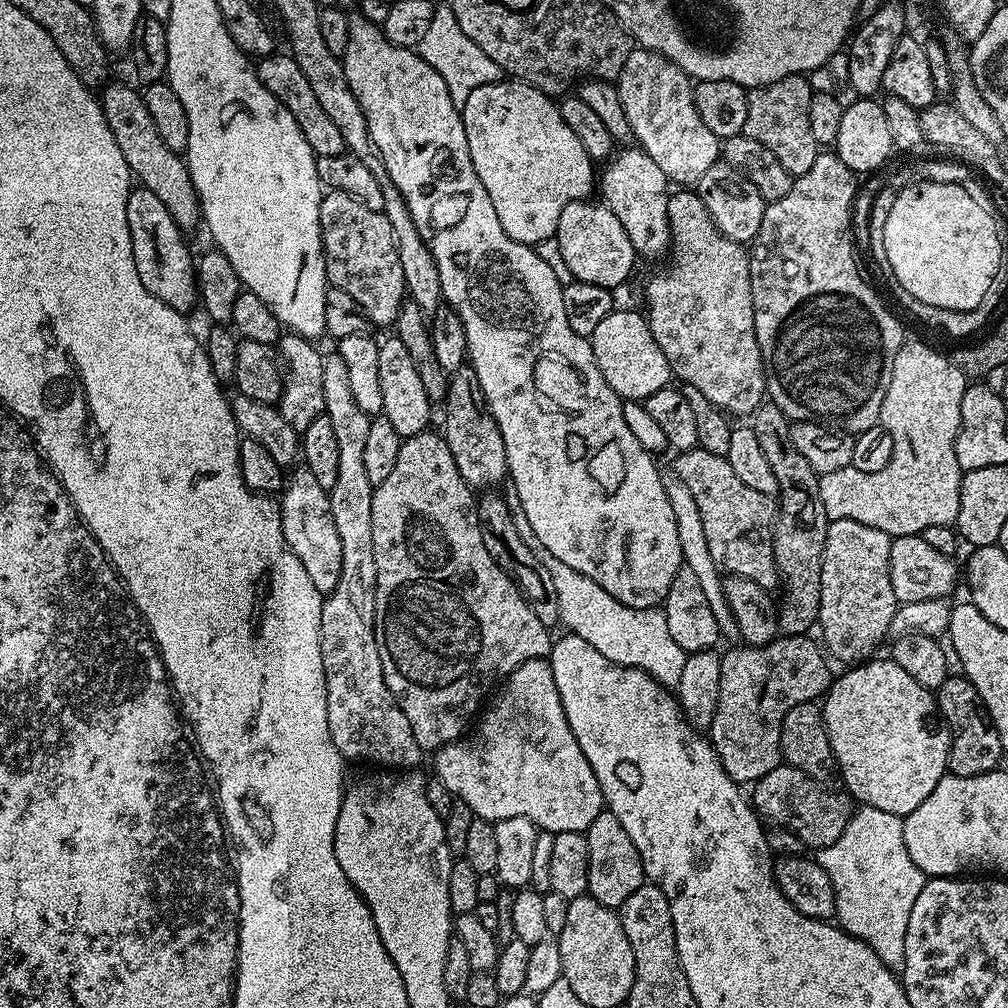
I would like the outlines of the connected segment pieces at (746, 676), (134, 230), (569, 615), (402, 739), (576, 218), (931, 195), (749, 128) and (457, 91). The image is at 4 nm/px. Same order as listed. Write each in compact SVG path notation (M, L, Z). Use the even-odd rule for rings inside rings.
M780 634L760 648L729 647L732 649L720 657L718 710L714 714L710 739L726 774L741 786L761 780L781 764L782 718L786 718L794 706L811 704L823 697L829 687L829 661L821 645L817 641L816 645L812 638L808 634Z
M143 186L133 187L126 198L126 226L130 226L130 242L134 246L134 266L138 266L138 278L142 278L142 286L154 298L166 302L175 312L188 314L192 307L198 304L198 283L196 280L196 265L194 256L188 253L188 244L184 241L185 233L170 218L170 210L162 206L158 194Z
M548 556L546 563L550 570L550 578L554 582L554 594L558 598L560 624L571 635L586 638L598 654L602 654L610 663L621 668L641 668L650 674L658 683L675 686L682 678L682 666L686 666L689 653L674 642L670 634L670 626L666 626L666 614L659 607L631 608L618 598L606 594L598 582L586 578L586 574L578 574L578 570L570 570L566 562L558 562L558 558Z
M330 354L324 356L324 365L322 366L322 392L324 394L324 411L326 415L330 418L330 422L334 426L334 435L338 441L338 482L330 490L330 495L332 498L332 513L334 514L334 526L338 526L338 538L342 538L342 574L338 578L338 586L334 589L333 592L327 593L324 597L324 605L322 606L322 626L320 627L320 645L322 646L322 670L324 671L324 677L326 678L326 718L330 722L330 738L334 738L334 746L341 752L345 758L345 761L352 762L352 760L365 760L368 764L376 764L372 766L379 766L384 770L412 770L417 767L416 764L422 756L422 749L418 746L418 742L414 738L414 730L410 730L410 722L406 722L406 714L402 714L400 707L396 705L396 699L390 694L390 690L386 686L386 678L382 674L382 658L380 657L380 641L378 639L378 629L376 627L376 567L374 566L374 518L372 517L372 490L374 485L370 482L370 478L366 478L366 466L362 463L362 457L364 453L364 448L366 447L366 438L370 431L370 422L372 421L371 416L367 416L361 408L358 406L358 402L354 402L354 394L350 391L350 373L346 371L346 362L342 362L342 358L339 354Z
M587 199L567 204L558 218L554 238L558 242L558 250L562 250L562 258L566 258L566 266L570 266L573 280L616 290L619 284L627 282L638 257L634 246L630 246L626 230L622 230L622 222L614 218L607 204L592 203Z
M940 184L901 187L894 198L894 206L886 218L886 230L882 230L883 259L904 292L926 306L945 308L948 312L969 312L982 302L988 290L988 280L996 271L996 232L992 232L992 219L976 208L960 188L943 188Z
M807 75L787 76L773 84L753 88L748 92L748 109L743 135L762 142L792 177L806 174L814 166L818 155L818 145L814 133L810 131L810 102L814 87Z
M446 6L433 7L430 26L422 37L418 51L426 63L434 66L438 74L442 74L442 82L446 82L446 90L450 90L450 98L457 106L463 106L466 98L470 98L470 94L474 94L478 86L495 84L502 76L494 58L490 58L490 54L486 54L482 46L478 46L473 40L466 38L466 34L462 34L458 18L454 18L454 14Z

